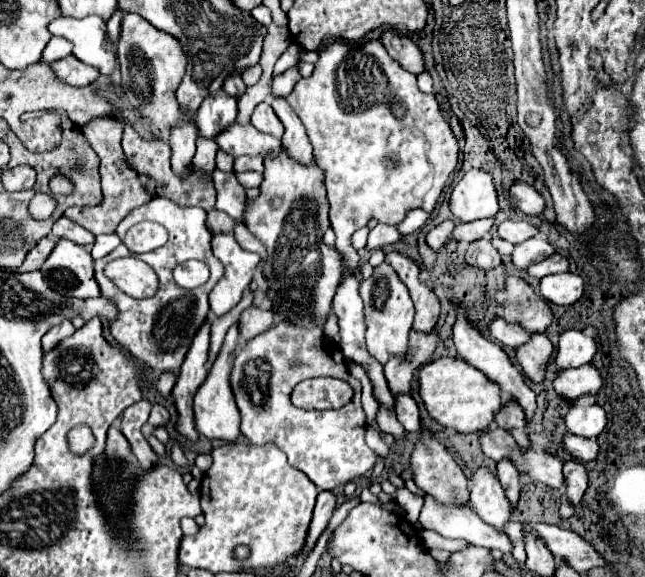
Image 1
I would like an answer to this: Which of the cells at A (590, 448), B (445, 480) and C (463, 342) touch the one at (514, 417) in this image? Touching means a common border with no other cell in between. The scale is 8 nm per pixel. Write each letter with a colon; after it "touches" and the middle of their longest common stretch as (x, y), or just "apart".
A: apart
B: apart
C: touches (521, 410)

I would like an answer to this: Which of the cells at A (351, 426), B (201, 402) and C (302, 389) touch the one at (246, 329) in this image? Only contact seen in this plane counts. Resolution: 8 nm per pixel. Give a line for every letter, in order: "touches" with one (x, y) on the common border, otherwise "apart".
A: touches (261, 334)
B: touches (238, 331)
C: apart

